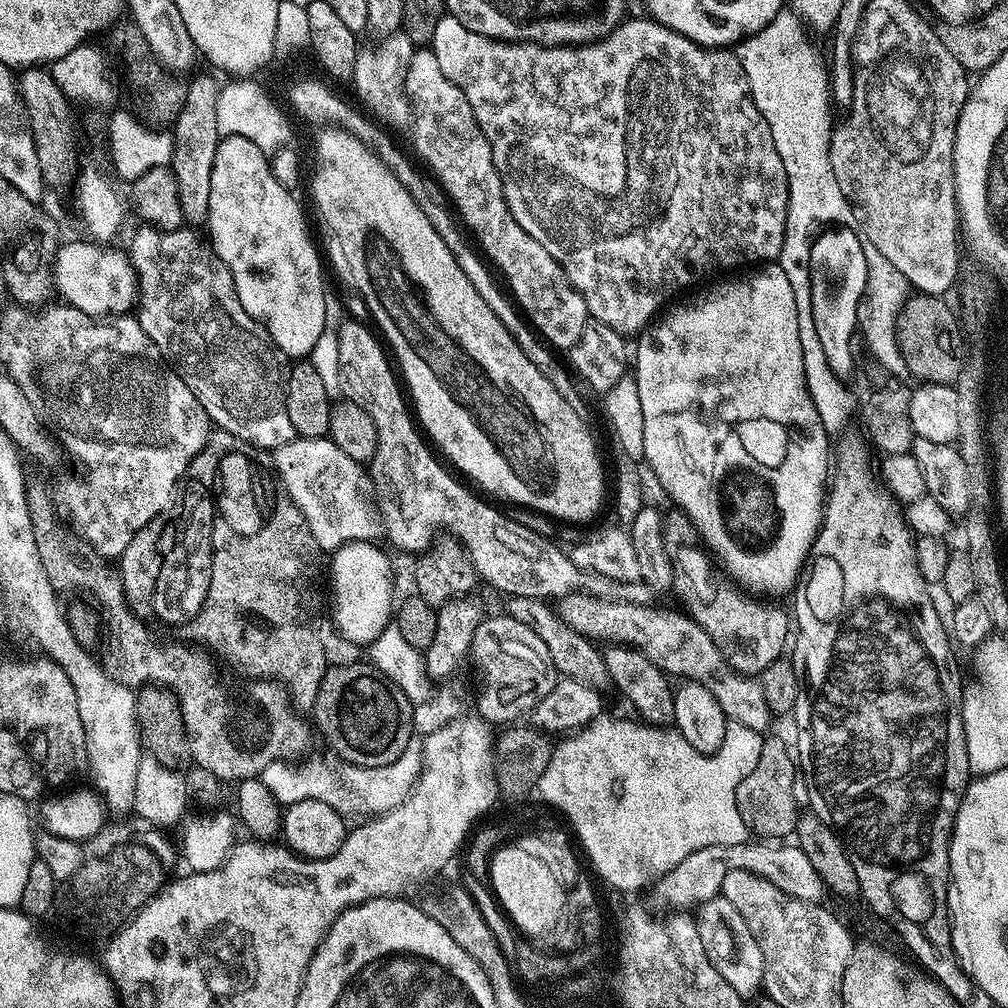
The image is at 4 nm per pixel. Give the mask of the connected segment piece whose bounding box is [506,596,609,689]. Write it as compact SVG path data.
M525 596L507 597L506 603L508 603L506 614L510 618L514 618L514 622L522 622L522 626L530 626L530 630L534 630L534 634L538 634L538 638L542 638L546 650L550 650L550 662L554 662L557 673L563 679L577 680L599 689L603 689L609 683L603 653L593 644L592 640L578 634L578 630L569 626L564 621L563 615L557 609L556 612L552 609L555 607L551 603Z

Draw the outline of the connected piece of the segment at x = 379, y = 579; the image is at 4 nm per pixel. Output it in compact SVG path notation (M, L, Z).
M357 542L344 545L330 556L330 596L334 601L330 616L334 628L352 644L370 646L394 616L392 568L373 545Z

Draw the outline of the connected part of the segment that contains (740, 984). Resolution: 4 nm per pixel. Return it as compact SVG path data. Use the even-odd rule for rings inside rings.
M721 894L710 902L701 904L698 915L695 917L698 926L698 938L702 938L702 950L706 950L706 958L718 970L718 974L738 995L750 994L757 986L758 976L764 976L764 959L762 950L755 938L750 938L750 926L746 926L746 918L734 910L734 906ZM736 942L736 950L732 950L732 944Z

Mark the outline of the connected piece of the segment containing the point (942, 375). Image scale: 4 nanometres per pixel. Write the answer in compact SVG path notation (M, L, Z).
M912 294L900 307L896 316L896 345L902 354L902 362L908 367L909 377L925 384L951 385L960 375L961 357L956 357L960 348L961 321L947 304L947 299L938 296Z

